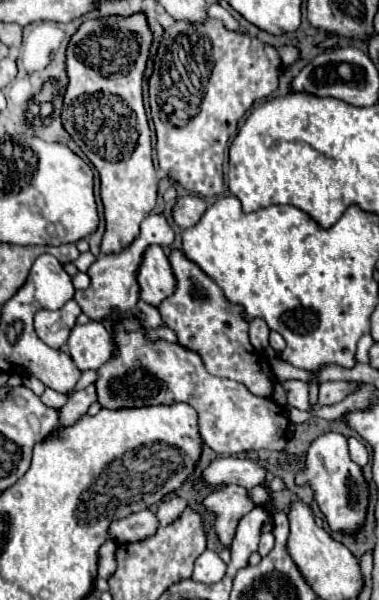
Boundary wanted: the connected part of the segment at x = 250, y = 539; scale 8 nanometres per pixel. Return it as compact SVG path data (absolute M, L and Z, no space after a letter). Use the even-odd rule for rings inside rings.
M255 506L251 512L247 512L237 526L237 534L231 544L231 562L227 568L245 568L251 552L257 552L259 538L265 530L265 522L273 520L273 516L263 508Z

